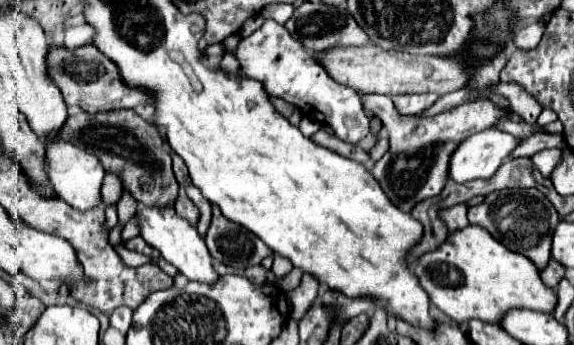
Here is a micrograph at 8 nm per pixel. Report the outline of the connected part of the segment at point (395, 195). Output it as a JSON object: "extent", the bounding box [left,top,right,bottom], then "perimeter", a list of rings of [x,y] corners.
{"extent":[361,94,505,212],"perimeter":[[[361,94],[361,98],[365,108],[379,114],[379,118],[383,120],[385,128],[389,130],[389,144],[391,144],[389,152],[379,162],[375,162],[371,174],[381,184],[387,198],[403,212],[411,212],[417,202],[433,198],[443,190],[447,182],[445,164],[449,164],[449,152],[453,152],[453,148],[457,148],[461,140],[467,140],[469,136],[473,136],[473,132],[491,128],[493,124],[497,124],[499,118],[505,116],[505,112],[495,108],[489,100],[461,104],[431,118],[431,116],[399,114],[389,96]]]}

